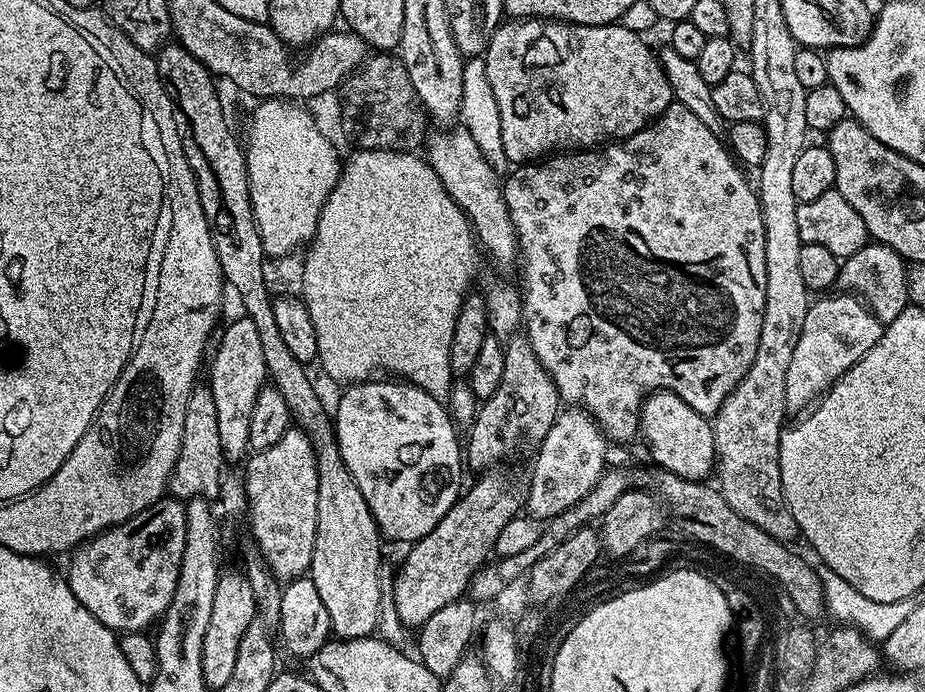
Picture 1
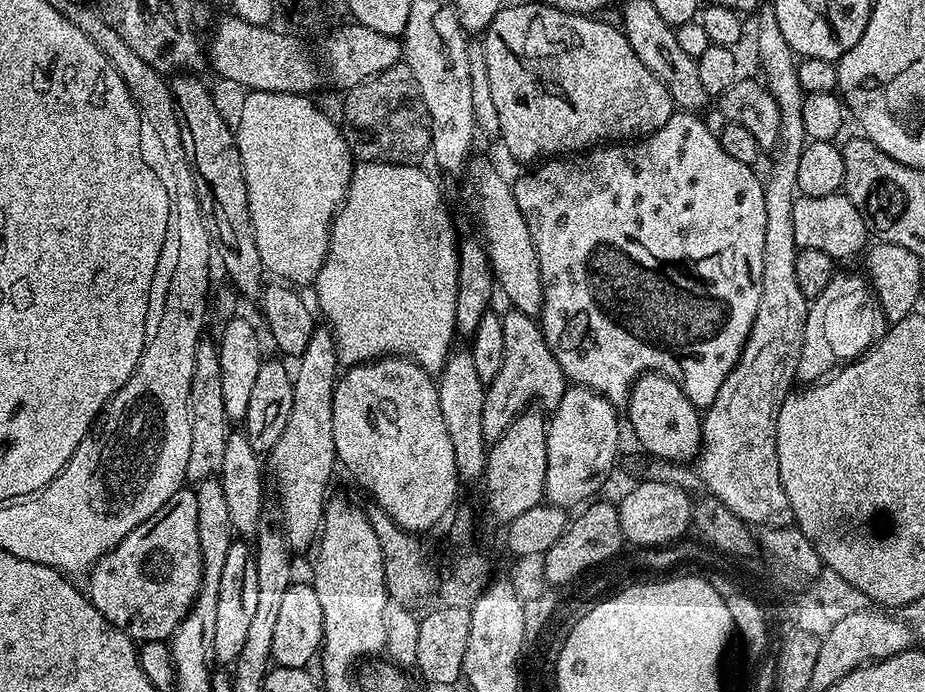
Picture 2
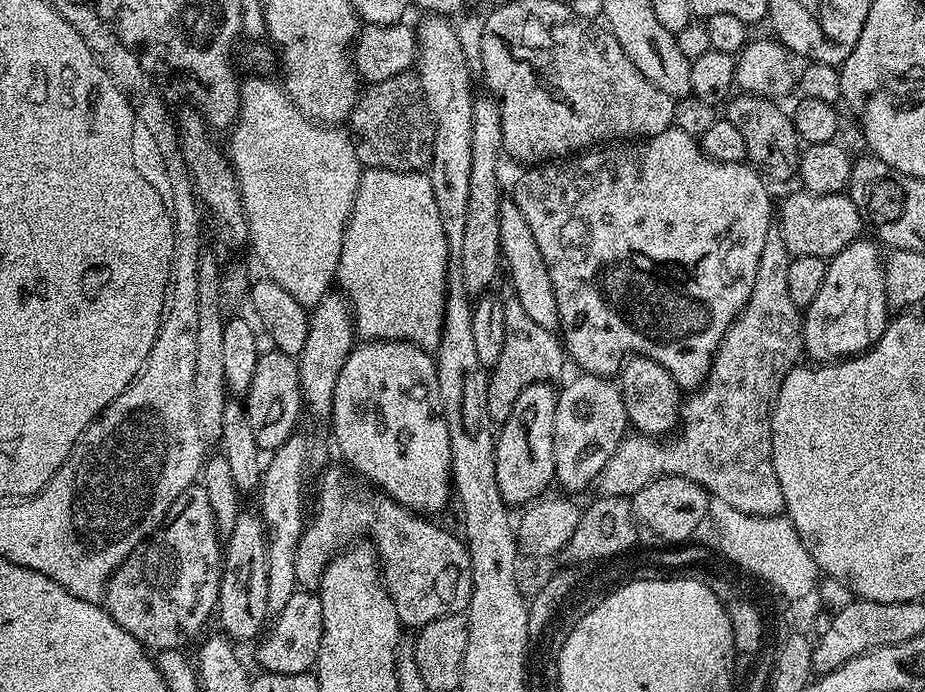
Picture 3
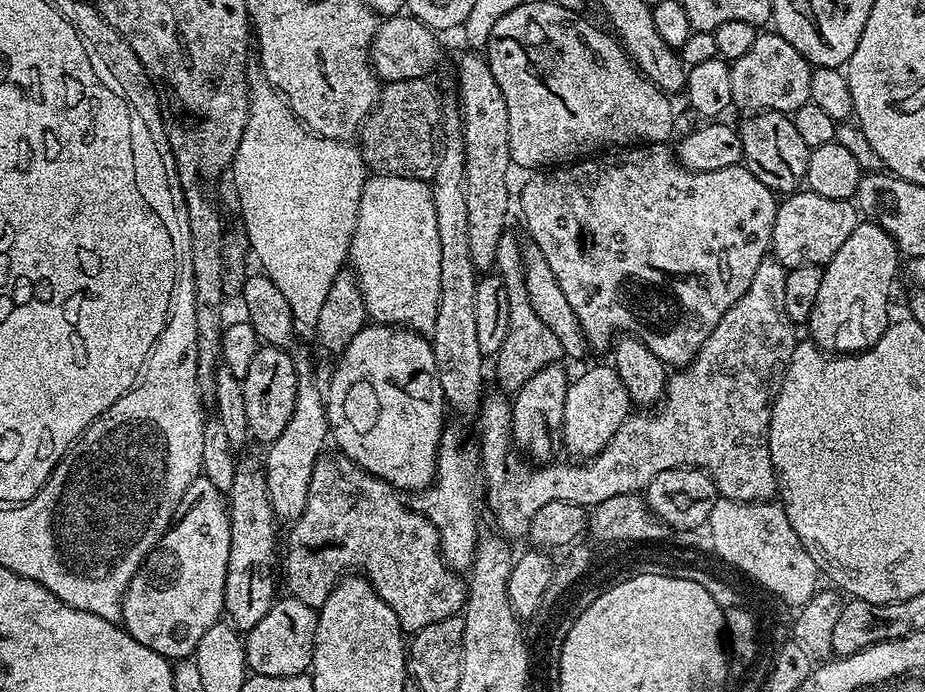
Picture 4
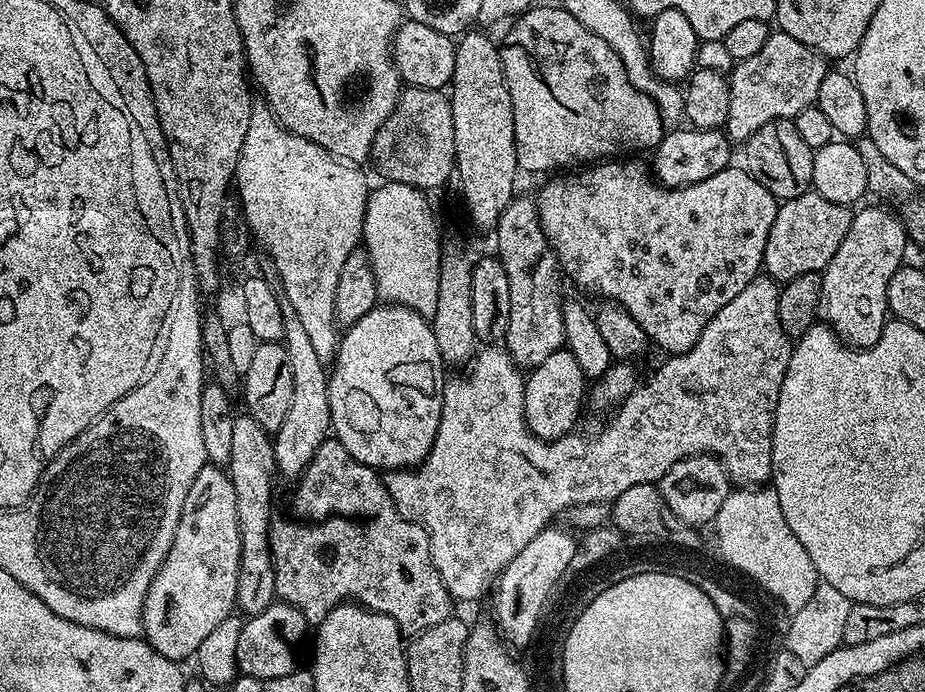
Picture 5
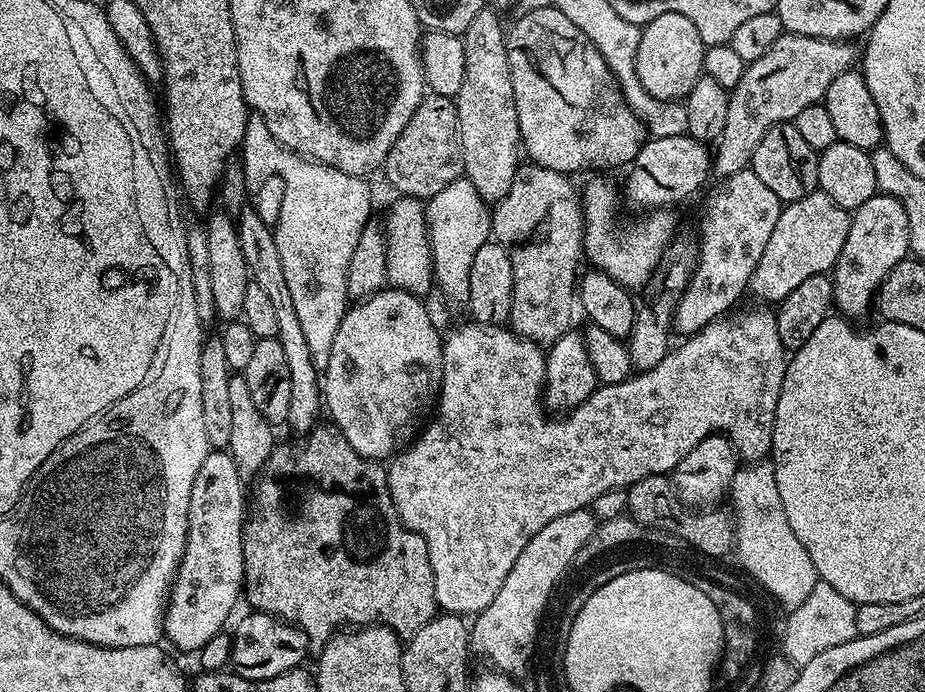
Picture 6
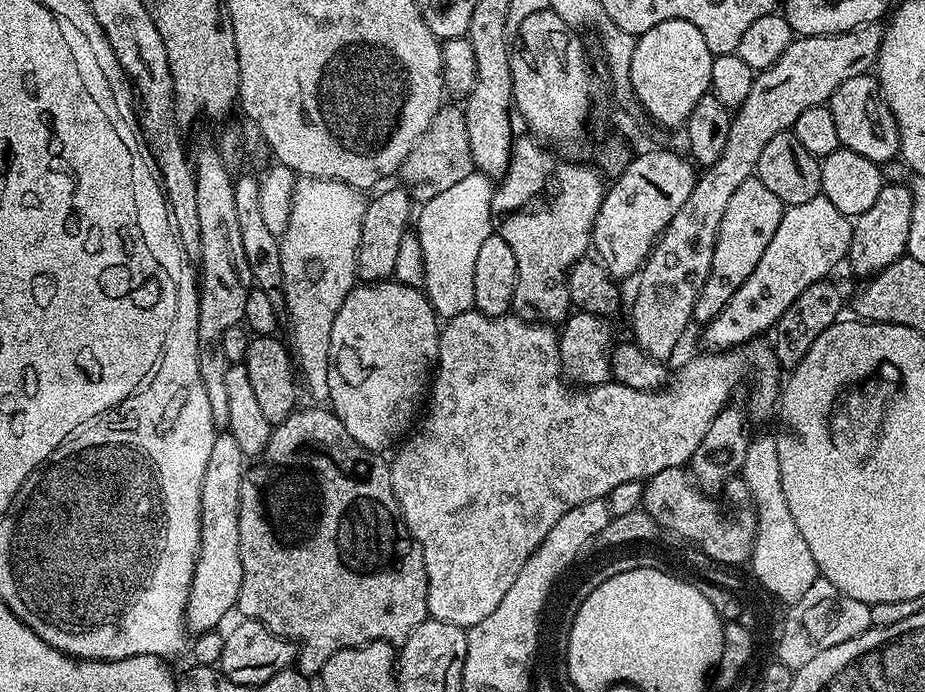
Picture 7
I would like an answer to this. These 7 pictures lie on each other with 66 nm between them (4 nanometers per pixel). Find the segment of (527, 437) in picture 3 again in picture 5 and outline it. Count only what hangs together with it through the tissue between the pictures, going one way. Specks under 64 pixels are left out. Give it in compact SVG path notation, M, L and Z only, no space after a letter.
M567 348L555 351L545 362L531 369L524 384L523 410L527 426L542 440L556 440L569 435L575 428L580 406L586 402L586 377L582 366Z

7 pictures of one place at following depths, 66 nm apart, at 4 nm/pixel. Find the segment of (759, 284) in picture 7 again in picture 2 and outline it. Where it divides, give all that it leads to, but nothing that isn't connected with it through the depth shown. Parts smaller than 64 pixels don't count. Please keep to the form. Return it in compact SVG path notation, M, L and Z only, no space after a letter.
M840 192L826 194L822 198L797 195L794 202L794 242L797 249L822 250L822 254L830 254L833 260L843 262L851 256L859 257L869 240L870 229L864 215L848 196Z

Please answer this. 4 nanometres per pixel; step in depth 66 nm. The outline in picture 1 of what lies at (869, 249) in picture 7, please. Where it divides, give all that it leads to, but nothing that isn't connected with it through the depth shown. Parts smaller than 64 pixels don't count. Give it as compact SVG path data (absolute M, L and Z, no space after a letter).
M824 294L808 306L806 322L790 366L786 370L786 406L788 412L803 413L811 409L836 381L845 376L878 342L885 325L870 311L861 297L855 294Z

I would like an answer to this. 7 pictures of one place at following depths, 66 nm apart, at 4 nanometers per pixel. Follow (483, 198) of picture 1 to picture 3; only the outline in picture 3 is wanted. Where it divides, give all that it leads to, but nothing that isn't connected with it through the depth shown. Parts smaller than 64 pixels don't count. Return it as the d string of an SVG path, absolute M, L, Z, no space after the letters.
M511 198L500 201L500 225L498 226L498 238L500 239L500 255L503 267L508 272L508 280L512 283L511 295L522 302L522 310L538 326L559 329L558 302L554 298L554 286L550 282L550 270L546 270L546 262L542 258L542 250L538 250L538 242L534 242L534 234L522 218L522 210Z

